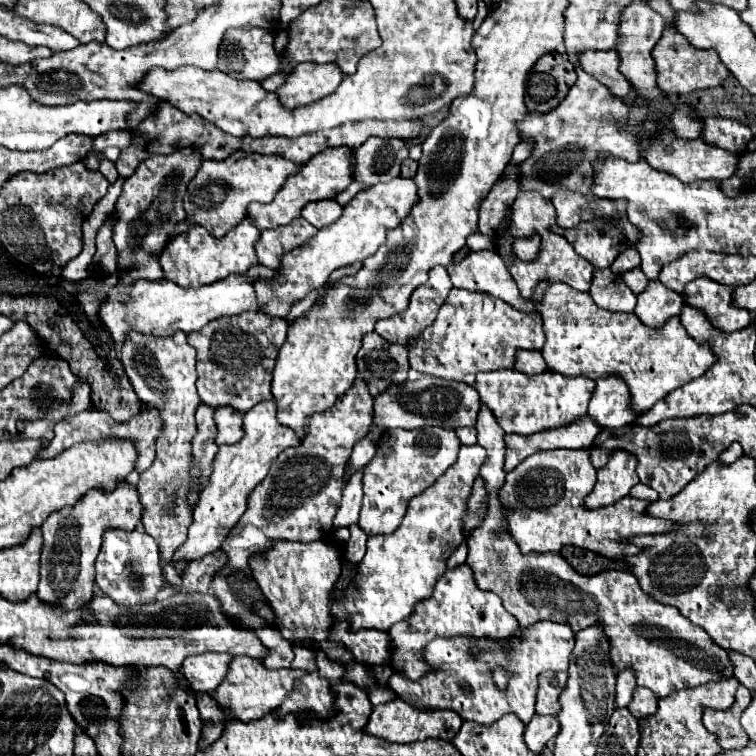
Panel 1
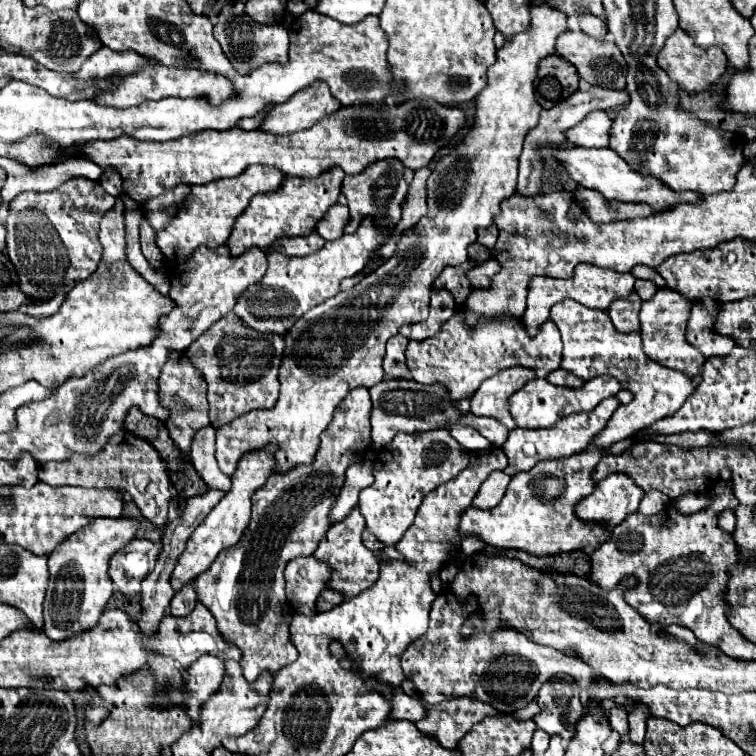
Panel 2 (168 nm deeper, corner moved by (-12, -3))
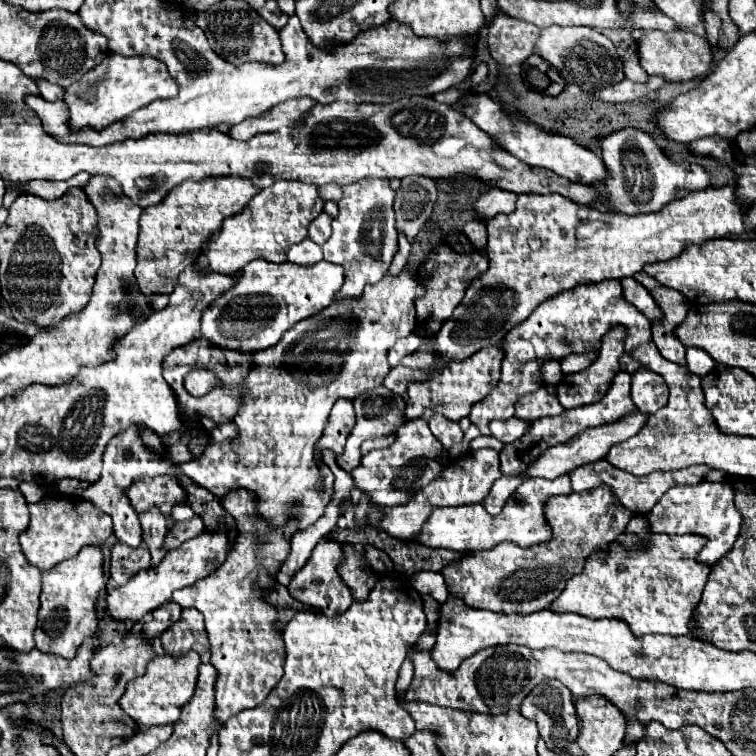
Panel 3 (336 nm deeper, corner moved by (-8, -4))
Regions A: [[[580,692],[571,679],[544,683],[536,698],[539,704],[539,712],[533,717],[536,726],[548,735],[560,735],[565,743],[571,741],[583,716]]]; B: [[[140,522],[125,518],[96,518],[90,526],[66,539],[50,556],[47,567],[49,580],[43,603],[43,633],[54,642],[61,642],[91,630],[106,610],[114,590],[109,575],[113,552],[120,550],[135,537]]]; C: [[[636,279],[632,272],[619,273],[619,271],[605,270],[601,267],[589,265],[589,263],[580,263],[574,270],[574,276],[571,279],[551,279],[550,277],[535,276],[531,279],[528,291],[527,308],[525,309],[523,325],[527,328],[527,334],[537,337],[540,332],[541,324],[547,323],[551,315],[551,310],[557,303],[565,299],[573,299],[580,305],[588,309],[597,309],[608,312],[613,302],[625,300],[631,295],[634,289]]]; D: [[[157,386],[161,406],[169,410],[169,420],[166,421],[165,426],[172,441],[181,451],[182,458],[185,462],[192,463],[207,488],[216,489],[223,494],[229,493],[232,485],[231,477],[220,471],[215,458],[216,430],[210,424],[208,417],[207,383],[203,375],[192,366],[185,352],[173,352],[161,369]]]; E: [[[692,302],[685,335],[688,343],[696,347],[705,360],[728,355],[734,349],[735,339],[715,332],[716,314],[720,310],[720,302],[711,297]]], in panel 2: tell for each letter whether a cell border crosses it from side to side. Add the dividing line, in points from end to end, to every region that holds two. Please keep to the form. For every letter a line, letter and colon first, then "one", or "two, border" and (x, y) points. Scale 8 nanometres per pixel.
A: one
B: one
C: one
D: two, border (210, 425), (203, 426), (191, 439), (188, 450), (190, 461)
E: one

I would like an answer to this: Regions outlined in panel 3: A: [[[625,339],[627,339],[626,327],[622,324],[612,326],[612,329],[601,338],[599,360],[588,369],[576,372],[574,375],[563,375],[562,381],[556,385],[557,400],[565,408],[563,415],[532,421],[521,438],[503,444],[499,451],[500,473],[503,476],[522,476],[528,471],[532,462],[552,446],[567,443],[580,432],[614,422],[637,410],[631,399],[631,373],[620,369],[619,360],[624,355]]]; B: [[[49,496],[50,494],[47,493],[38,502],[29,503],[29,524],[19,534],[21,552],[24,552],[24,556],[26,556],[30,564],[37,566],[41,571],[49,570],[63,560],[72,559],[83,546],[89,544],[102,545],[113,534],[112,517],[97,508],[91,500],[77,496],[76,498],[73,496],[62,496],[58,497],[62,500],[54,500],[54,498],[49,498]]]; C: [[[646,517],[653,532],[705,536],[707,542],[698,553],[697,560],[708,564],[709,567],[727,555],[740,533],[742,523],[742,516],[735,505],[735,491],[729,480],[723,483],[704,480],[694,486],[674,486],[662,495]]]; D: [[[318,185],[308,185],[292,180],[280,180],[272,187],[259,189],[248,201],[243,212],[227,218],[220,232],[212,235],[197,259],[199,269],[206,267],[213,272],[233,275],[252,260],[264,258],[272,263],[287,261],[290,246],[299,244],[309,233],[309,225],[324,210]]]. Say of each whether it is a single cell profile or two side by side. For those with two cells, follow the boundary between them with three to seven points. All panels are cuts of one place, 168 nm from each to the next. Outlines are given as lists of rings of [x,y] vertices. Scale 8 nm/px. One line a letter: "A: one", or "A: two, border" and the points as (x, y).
A: two, border (620, 371), (615, 374), (609, 387), (597, 401), (565, 409)
B: one
C: one
D: one

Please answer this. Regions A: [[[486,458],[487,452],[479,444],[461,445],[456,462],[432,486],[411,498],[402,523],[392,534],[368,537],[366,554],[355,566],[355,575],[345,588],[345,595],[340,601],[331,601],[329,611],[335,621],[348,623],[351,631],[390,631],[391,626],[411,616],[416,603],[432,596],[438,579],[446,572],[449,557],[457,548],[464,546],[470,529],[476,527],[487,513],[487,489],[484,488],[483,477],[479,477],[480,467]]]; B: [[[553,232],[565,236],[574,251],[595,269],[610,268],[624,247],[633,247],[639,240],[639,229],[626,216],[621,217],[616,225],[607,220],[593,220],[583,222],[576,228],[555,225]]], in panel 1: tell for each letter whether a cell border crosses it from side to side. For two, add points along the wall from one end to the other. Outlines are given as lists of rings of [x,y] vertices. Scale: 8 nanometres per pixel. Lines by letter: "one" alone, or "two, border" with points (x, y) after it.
A: two, border (478, 477), (473, 482), (467, 499), (467, 507), (463, 519), (465, 538)
B: one

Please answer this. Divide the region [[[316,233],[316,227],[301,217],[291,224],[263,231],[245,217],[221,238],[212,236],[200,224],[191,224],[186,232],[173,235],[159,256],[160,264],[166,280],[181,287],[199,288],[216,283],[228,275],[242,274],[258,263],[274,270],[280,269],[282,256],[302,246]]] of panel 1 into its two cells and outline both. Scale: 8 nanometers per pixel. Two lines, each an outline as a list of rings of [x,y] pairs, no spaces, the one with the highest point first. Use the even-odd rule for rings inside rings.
[[[247,217],[221,238],[216,238],[200,224],[191,224],[186,232],[173,235],[160,254],[160,264],[166,280],[181,287],[204,287],[216,283],[228,275],[242,274],[258,264],[256,241],[261,231]]]
[[[301,217],[291,224],[261,231],[255,245],[258,263],[274,270],[280,269],[282,256],[302,246],[316,233],[316,227]]]

